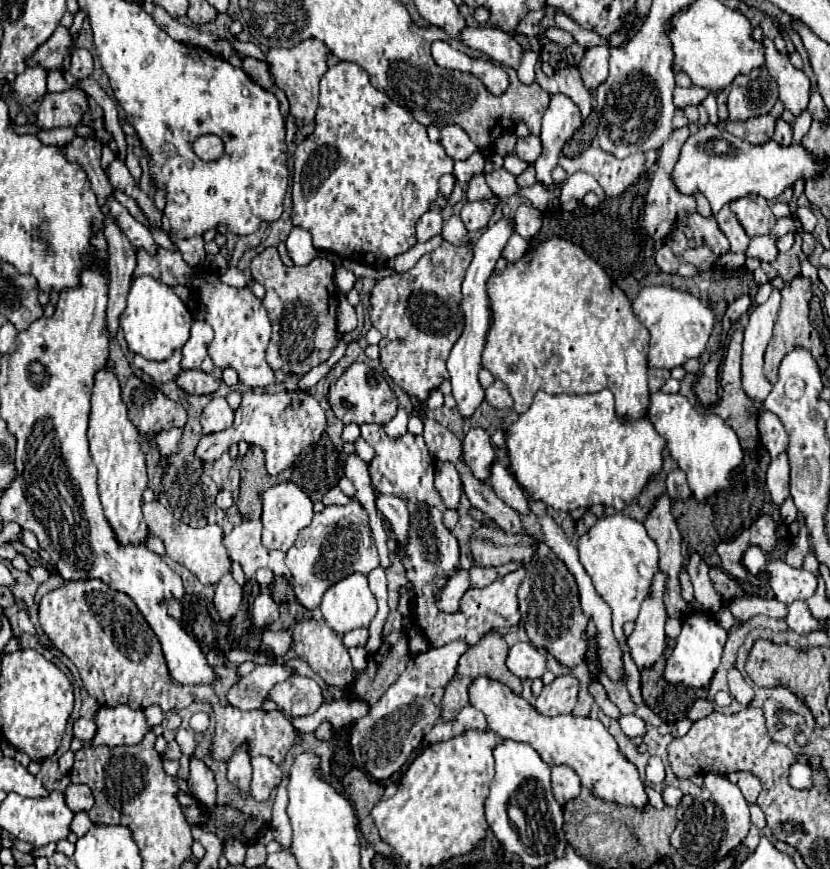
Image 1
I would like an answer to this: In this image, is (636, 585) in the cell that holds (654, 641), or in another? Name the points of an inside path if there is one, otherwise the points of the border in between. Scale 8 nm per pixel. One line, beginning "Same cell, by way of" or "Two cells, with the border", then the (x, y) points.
Two cells, with the border (635, 622), (639, 616), (641, 603), (649, 596), (650, 586), (658, 568)

